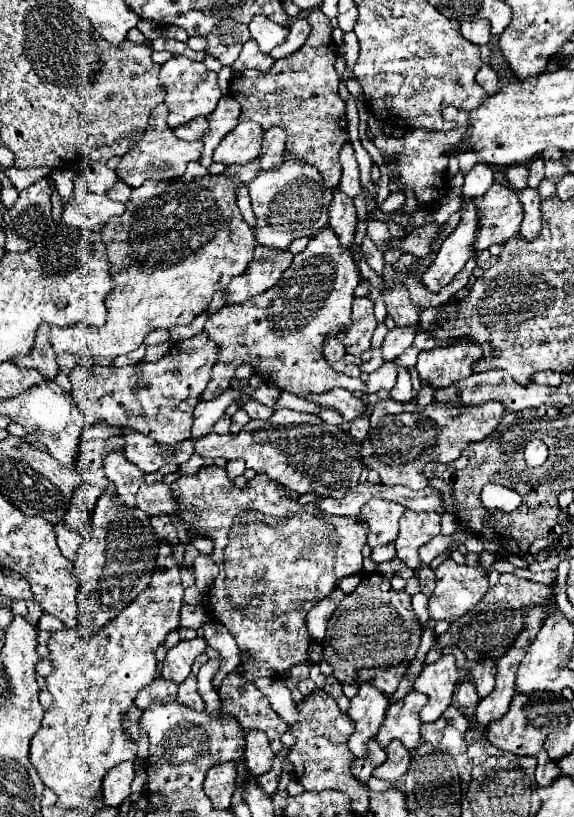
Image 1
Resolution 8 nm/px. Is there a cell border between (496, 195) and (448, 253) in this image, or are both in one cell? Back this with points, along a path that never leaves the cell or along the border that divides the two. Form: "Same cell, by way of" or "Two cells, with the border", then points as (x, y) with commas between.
Two cells, with the border (476, 199), (480, 223), (480, 229), (478, 229), (478, 238), (477, 241), (474, 241), (474, 249), (477, 251)

